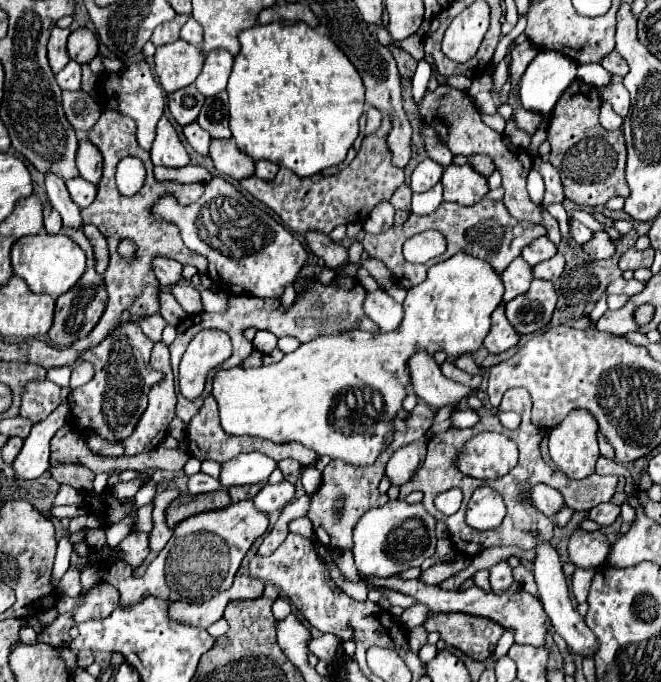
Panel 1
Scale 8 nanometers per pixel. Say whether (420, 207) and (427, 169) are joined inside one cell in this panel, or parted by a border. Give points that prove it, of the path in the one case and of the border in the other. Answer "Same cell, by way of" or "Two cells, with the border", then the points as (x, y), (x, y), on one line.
Two cells, with the border (413, 193), (421, 194), (422, 192), (427, 192), (432, 186), (441, 182)

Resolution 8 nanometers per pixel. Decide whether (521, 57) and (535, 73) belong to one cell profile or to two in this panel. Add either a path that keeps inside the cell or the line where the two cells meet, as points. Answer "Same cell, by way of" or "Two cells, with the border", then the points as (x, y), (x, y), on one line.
Two cells, with the border (521, 102), (519, 85), (522, 76), (540, 50)

